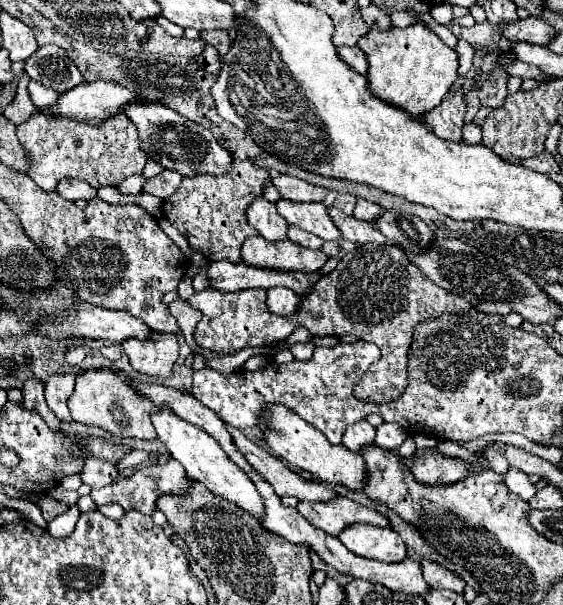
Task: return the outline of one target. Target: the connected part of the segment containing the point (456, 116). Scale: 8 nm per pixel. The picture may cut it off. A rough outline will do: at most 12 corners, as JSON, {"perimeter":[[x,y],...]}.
{"perimeter":[[465,90],[449,92],[425,112],[439,138],[461,142]]}

